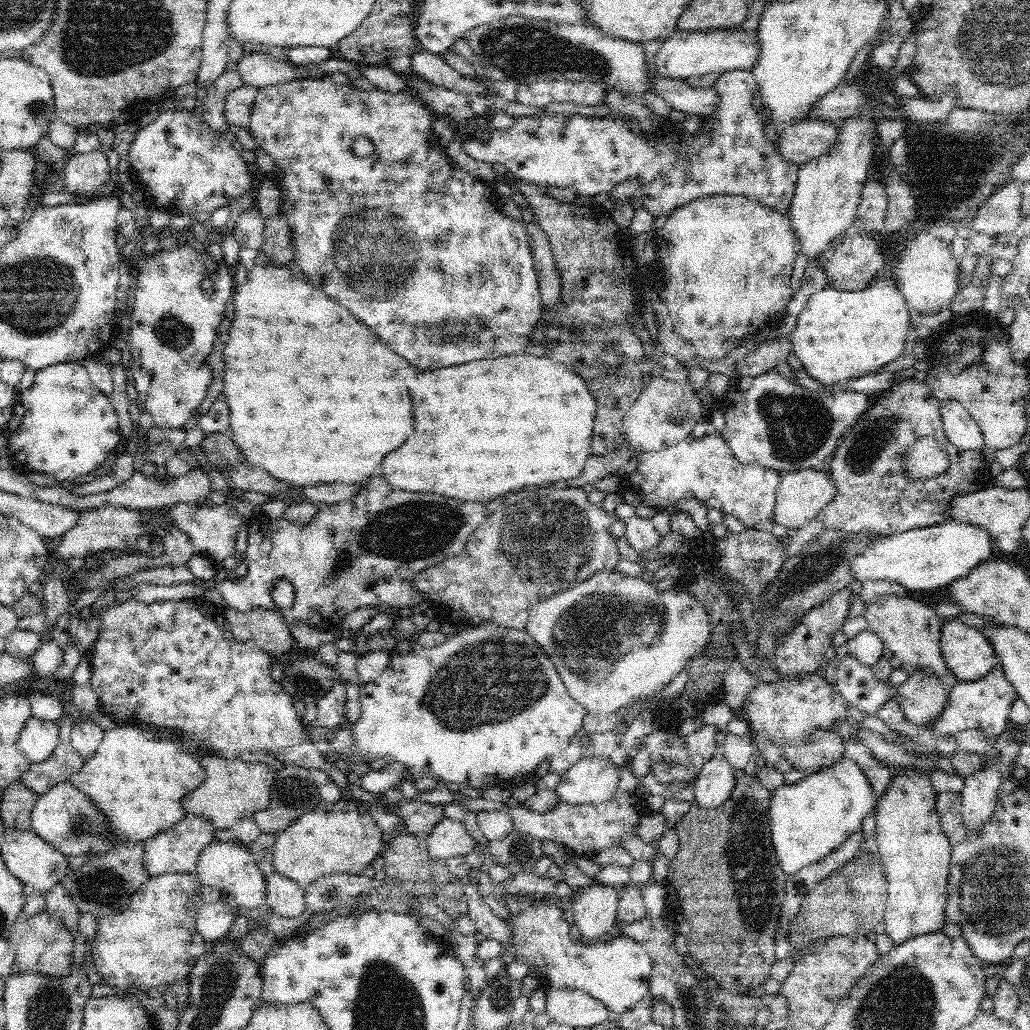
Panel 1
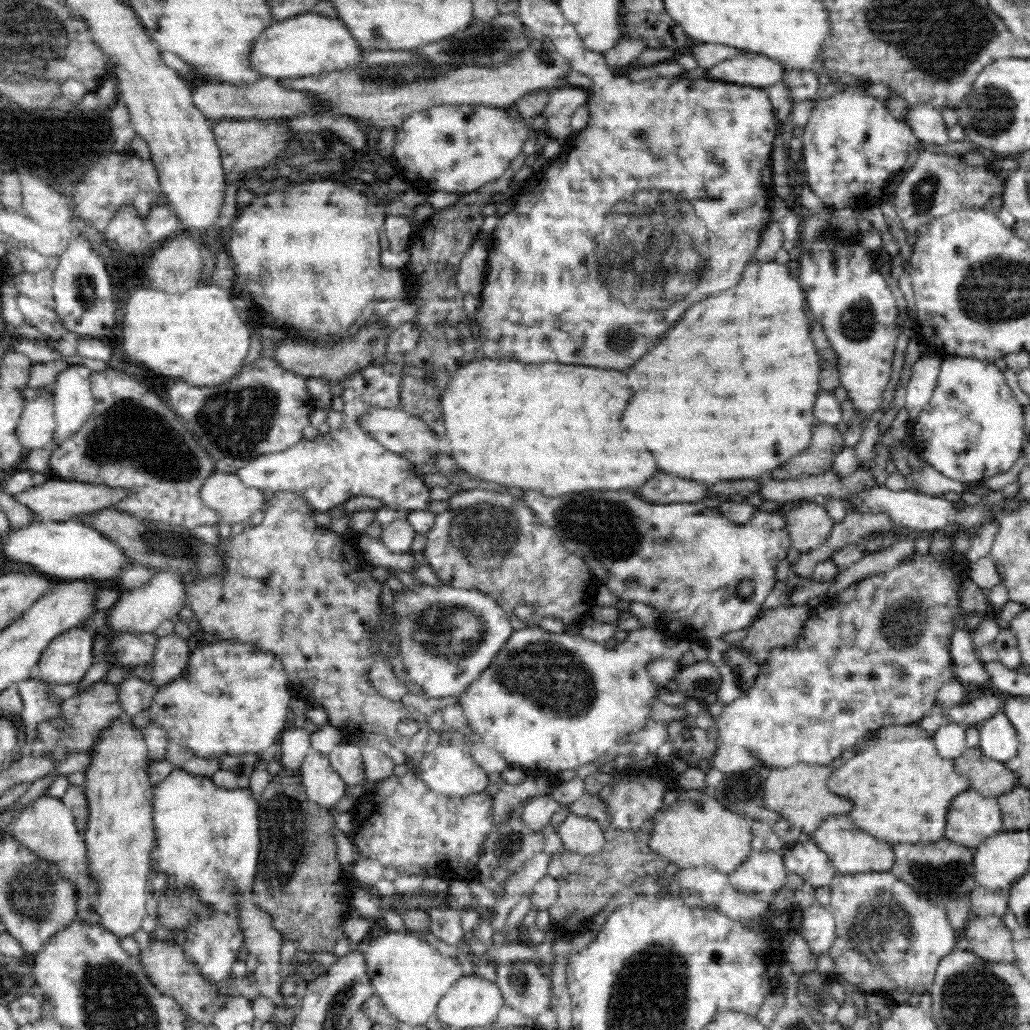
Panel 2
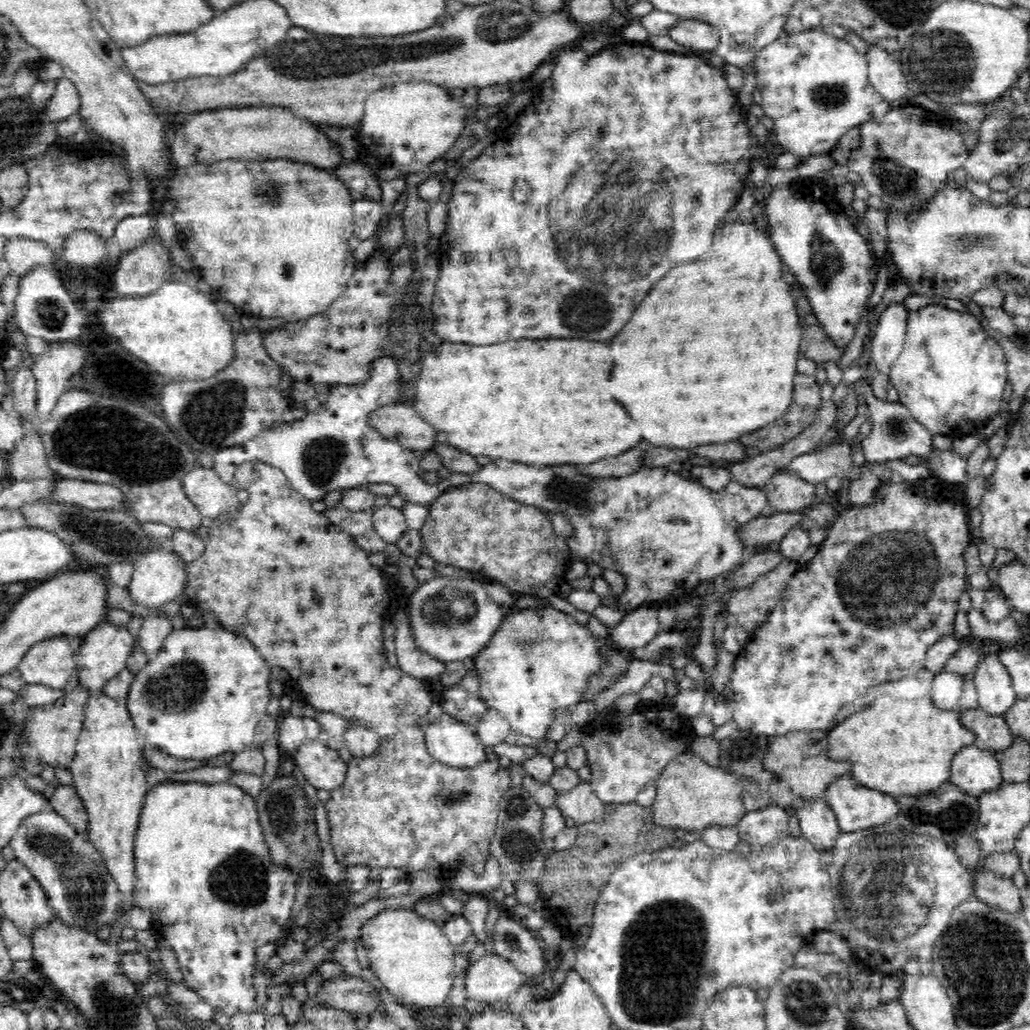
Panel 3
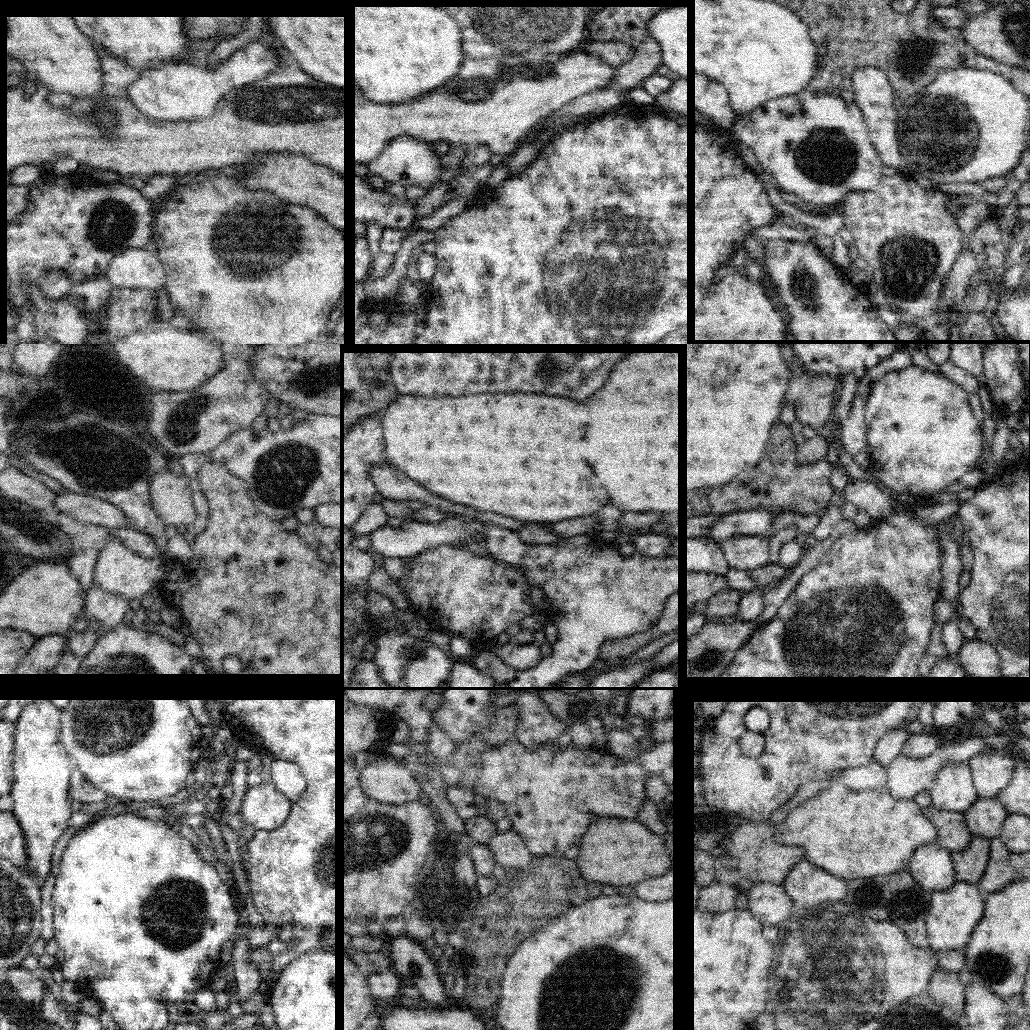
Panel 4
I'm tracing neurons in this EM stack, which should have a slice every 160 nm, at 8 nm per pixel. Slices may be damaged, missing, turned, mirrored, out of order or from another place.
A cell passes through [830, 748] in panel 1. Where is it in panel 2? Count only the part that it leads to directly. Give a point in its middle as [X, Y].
[185, 760]

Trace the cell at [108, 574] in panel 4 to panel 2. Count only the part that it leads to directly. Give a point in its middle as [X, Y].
[142, 610]

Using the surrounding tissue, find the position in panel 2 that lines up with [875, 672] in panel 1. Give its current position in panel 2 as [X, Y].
[154, 672]

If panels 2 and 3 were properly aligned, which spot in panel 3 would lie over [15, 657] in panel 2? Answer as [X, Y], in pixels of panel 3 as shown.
[3, 665]

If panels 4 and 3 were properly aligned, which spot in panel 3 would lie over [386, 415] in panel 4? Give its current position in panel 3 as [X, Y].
[422, 366]

